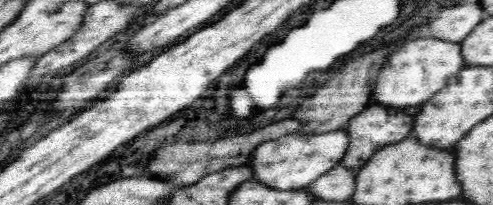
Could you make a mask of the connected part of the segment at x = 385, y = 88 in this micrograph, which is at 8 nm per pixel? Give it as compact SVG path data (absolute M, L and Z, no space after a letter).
M430 36L409 40L403 48L391 52L387 62L380 66L377 80L373 80L373 100L391 106L416 106L435 96L445 88L449 77L460 71L464 64L461 57L461 45L441 41Z

